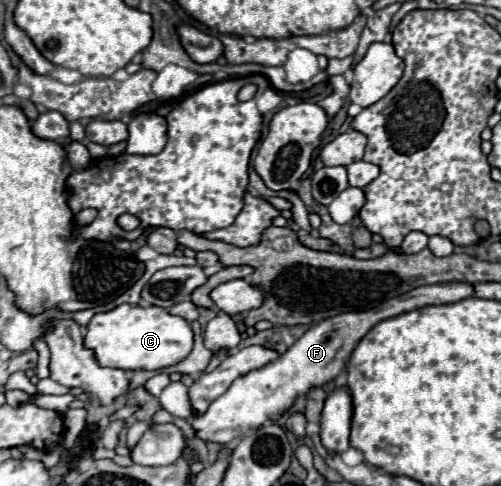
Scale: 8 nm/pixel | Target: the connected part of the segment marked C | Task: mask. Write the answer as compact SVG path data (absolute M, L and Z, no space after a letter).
M122 304L90 320L84 344L96 352L100 366L118 370L160 370L182 362L190 354L194 332L184 318L172 316L164 308Z

